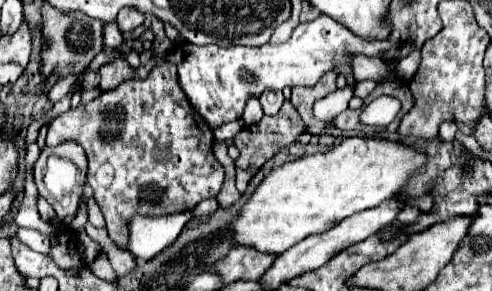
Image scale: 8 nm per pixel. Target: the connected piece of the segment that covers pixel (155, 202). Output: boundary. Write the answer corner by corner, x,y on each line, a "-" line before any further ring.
150,17
152,19
152,31
156,33
156,39
154,39
154,57
158,61
158,65
150,71
150,75
144,79
144,81
126,81
122,83
118,89
114,91
106,91
102,93
98,99
90,101
88,105
78,105
76,109
70,109
66,113
62,113
60,117
56,117
52,121
52,125
48,127
48,135
46,135
46,145
48,147
56,147
68,139
74,139
78,141
84,151
86,151
86,157
88,157
88,183
90,187
94,189
94,199
106,219
106,227
108,227
108,235
114,243
118,245
126,245
126,239
128,239
128,231
126,231
126,225
128,221
140,213
140,215
170,215
170,213
182,213
182,211
190,211
194,209
202,199
208,199
208,197
214,197
218,195
220,187
222,187
222,181
224,181
224,167
216,161
216,157
212,155
212,145
214,145
214,133
212,129
206,125
206,121
202,121
202,117
196,113
196,109
190,105
190,101
186,99
186,95
182,93
180,89
180,83
178,83
178,75
176,75
176,67
168,61
164,61
168,49
172,49
172,43
168,41
166,33
164,33
164,27
162,27
162,21
158,21
158,17

